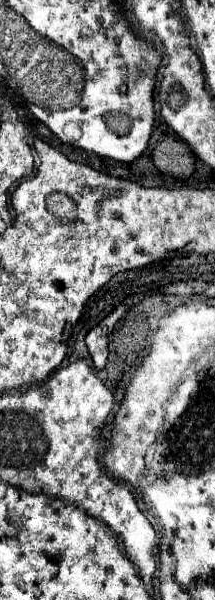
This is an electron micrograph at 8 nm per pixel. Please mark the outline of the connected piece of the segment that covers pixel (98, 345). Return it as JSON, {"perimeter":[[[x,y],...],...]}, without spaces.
{"perimeter":[[[95,326],[87,334],[85,344],[89,348],[89,354],[91,354],[91,360],[93,360],[95,368],[103,370],[105,364],[107,364],[107,338],[101,334],[101,326]]]}

